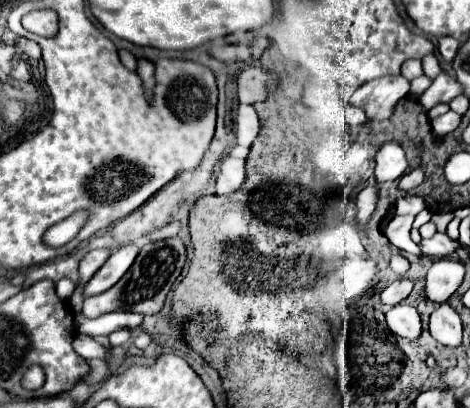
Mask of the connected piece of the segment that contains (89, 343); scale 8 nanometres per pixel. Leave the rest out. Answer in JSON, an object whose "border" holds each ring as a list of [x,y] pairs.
{"border":[[[78,334],[78,336],[74,338],[74,350],[76,350],[82,358],[86,358],[86,360],[90,360],[90,358],[102,358],[102,360],[110,362],[110,360],[114,358],[114,356],[112,356],[112,350],[104,348],[104,346],[98,344],[94,338],[82,336],[82,334]]]}

